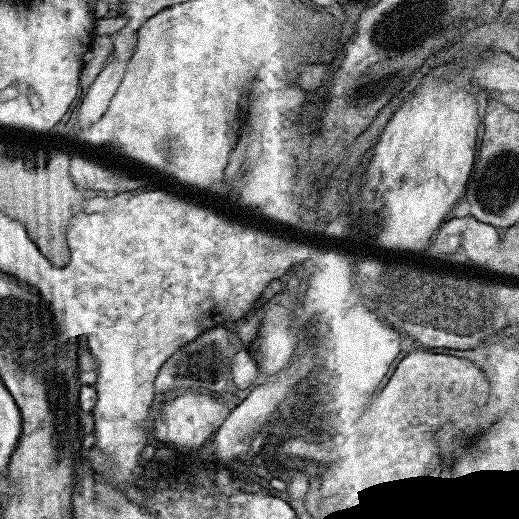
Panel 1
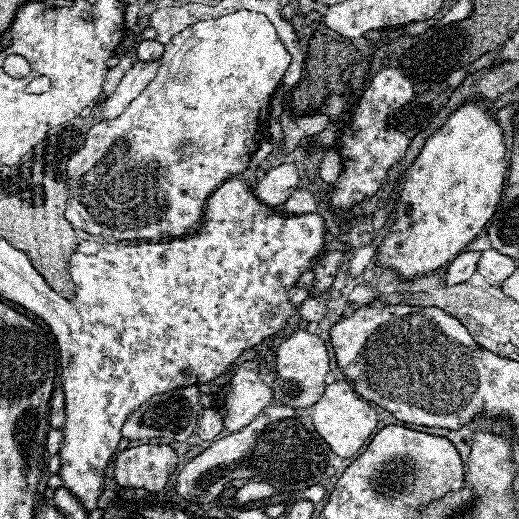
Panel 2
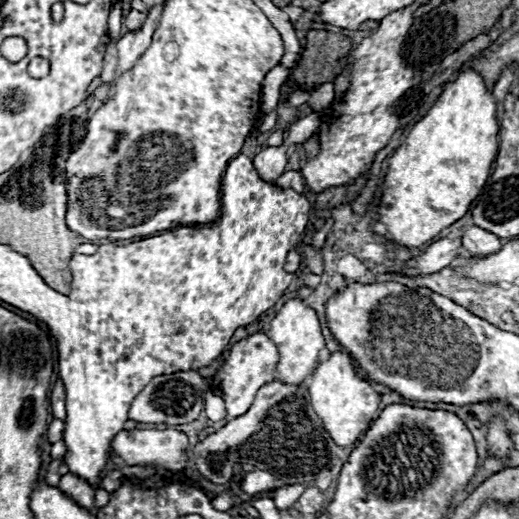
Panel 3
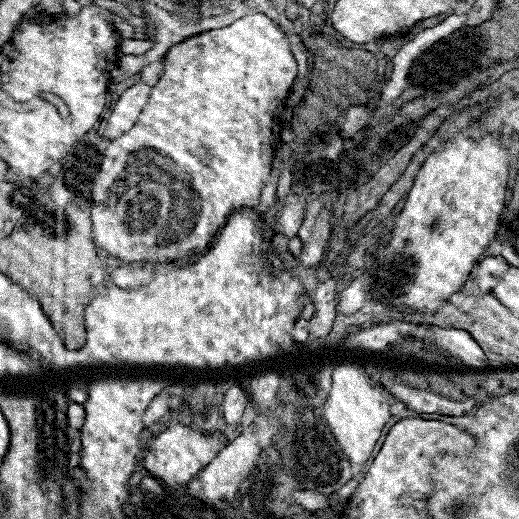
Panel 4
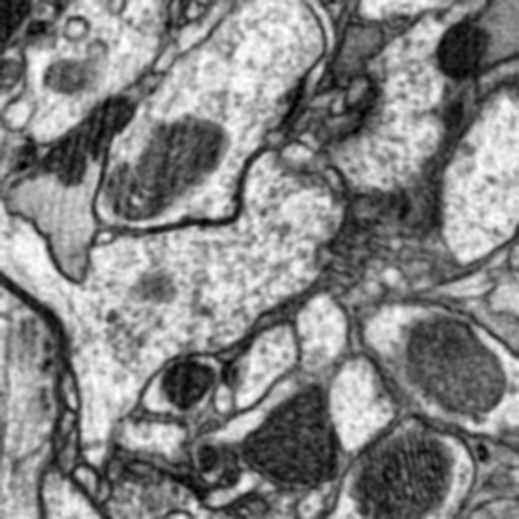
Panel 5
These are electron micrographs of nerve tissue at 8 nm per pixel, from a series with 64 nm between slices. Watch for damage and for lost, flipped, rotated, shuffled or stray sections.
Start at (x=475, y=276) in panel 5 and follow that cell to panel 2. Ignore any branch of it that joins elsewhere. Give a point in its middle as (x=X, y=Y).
(x=465, y=267)

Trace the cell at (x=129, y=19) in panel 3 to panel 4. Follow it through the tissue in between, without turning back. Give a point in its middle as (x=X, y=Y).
(x=152, y=75)

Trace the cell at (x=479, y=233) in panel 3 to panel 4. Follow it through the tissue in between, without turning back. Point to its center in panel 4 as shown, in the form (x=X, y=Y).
(x=515, y=290)

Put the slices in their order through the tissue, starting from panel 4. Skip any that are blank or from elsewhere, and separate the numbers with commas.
4, 1, 2, 3, 5

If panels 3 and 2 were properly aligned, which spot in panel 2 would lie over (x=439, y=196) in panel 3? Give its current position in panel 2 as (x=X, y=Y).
(x=455, y=214)

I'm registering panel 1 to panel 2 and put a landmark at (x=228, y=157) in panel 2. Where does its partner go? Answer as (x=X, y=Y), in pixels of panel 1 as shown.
(x=208, y=154)

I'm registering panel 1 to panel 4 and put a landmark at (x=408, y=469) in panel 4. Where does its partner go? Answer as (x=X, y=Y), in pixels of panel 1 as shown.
(x=416, y=402)

